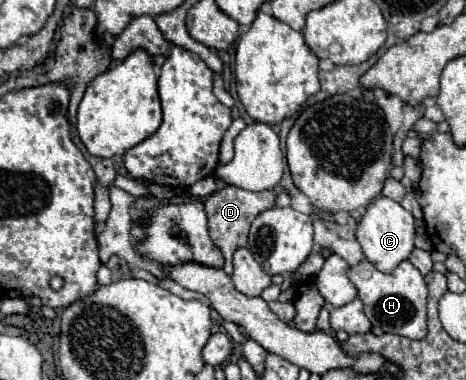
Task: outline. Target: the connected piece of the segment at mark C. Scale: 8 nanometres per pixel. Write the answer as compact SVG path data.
M381 197L381 199L373 201L367 207L365 215L357 221L355 237L361 245L367 261L371 261L379 271L389 273L401 261L405 261L409 257L409 253L413 251L413 239L415 239L413 215L409 211L405 211L397 201L393 201L389 197Z

